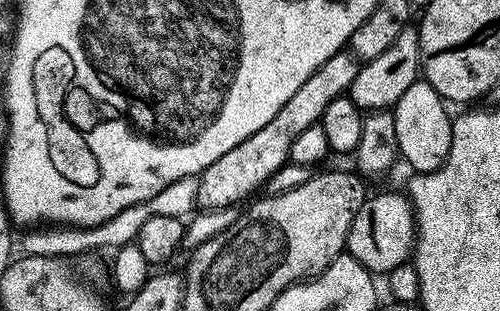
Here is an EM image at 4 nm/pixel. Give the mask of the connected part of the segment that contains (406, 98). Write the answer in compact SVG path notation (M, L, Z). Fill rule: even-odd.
M424 78L415 80L409 89L401 94L395 107L392 108L396 123L397 142L400 157L407 162L414 173L423 175L439 169L448 156L452 145L452 119L446 110L447 106L438 92Z

